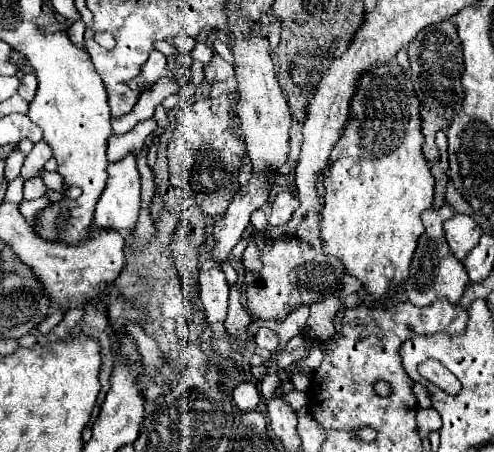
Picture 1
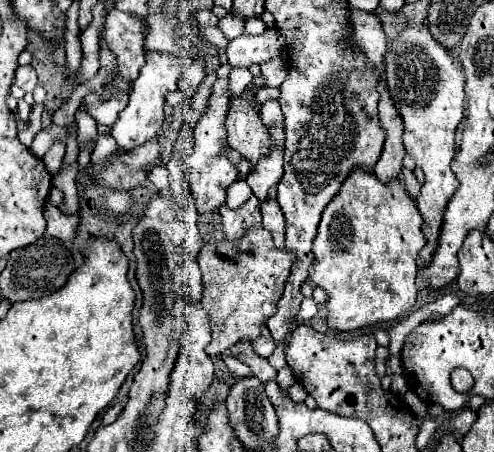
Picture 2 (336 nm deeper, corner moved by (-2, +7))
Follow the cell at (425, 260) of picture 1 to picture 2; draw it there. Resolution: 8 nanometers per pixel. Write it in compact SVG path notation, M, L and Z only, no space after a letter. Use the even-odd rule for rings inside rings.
M408 26L400 32L396 40L388 44L388 52L384 56L384 74L388 80L392 100L406 124L406 152L416 160L416 166L420 166L426 174L420 196L416 198L416 206L424 218L422 232L428 238L426 246L420 250L420 268L426 268L438 248L444 210L452 194L460 186L456 174L450 168L450 162L456 154L456 128L464 114L464 76L460 62L432 38L426 26Z

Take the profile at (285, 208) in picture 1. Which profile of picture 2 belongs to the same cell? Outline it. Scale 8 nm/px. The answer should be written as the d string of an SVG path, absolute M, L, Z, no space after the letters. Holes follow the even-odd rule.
M268 198L262 202L262 226L272 232L274 244L282 248L284 246L284 214L274 198Z

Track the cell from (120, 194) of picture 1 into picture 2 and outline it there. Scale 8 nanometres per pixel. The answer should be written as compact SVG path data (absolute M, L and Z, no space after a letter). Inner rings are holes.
M146 52L146 64L142 66L138 78L134 80L132 92L130 92L130 102L128 106L120 112L116 124L112 126L112 136L118 142L120 150L132 152L138 146L142 146L146 140L158 134L158 130L164 124L164 104L166 104L166 94L176 90L176 78L182 74L182 70L190 64L192 60L188 58L176 58L166 52Z

